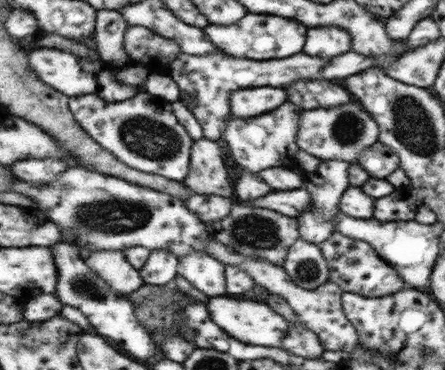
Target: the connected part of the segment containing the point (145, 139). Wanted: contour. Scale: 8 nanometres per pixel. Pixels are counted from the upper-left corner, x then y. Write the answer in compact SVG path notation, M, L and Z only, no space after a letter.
M144 90L126 101L113 101L112 103L102 101L99 95L78 95L69 99L69 109L81 128L124 165L147 174L161 175L174 182L182 182L188 175L193 139L185 127L177 121L176 115L172 112L171 102L164 98L149 94Z

